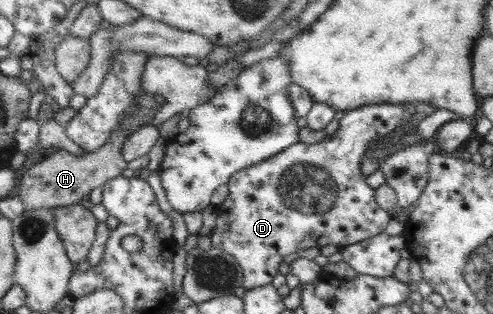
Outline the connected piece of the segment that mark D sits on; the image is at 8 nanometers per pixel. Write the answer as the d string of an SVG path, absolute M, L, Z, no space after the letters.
M377 104L355 108L346 112L339 121L338 130L321 142L306 144L298 141L276 155L230 176L228 197L215 207L217 226L213 227L210 235L212 246L236 258L242 268L241 285L244 288L271 284L279 273L282 259L287 255L315 246L320 249L331 245L342 249L384 232L393 215L378 207L375 189L366 184L367 176L360 169L361 163L370 145L394 131L403 119L412 120L414 114L413 105Z

